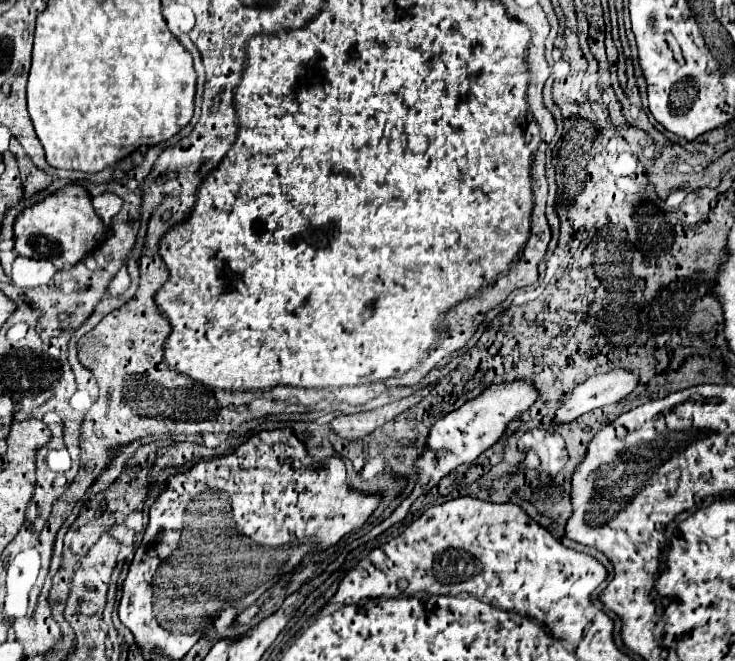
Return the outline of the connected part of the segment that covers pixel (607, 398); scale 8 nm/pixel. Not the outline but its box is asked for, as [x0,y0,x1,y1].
[555,367,639,423]

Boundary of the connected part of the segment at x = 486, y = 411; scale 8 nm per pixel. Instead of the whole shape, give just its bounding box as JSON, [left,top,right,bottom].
[351,379,539,548]

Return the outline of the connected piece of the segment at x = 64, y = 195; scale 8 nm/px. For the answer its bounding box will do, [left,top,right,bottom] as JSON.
[13,183,105,269]

